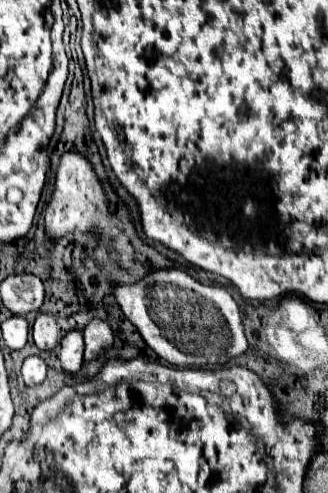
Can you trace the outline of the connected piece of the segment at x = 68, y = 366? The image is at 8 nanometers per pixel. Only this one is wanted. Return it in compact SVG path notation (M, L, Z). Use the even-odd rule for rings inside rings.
M72 329L64 335L64 339L60 341L60 363L64 367L64 371L76 373L82 363L84 363L84 337L82 331Z

